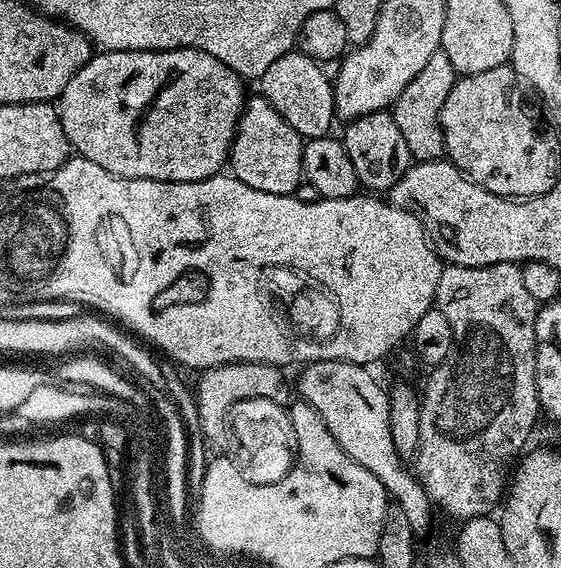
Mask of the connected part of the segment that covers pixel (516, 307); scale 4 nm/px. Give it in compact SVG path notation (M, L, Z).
M502 262L501 264L478 266L477 268L444 265L441 280L437 280L435 306L441 312L445 312L445 317L449 320L449 328L453 328L455 346L451 349L451 355L440 366L434 367L428 373L431 375L428 376L423 390L421 386L421 401L419 404L421 434L417 444L417 452L413 459L413 473L420 484L423 485L423 491L429 495L432 503L438 509L440 506L449 517L459 518L458 520L481 518L490 515L492 513L491 509L495 505L495 509L500 505L505 494L505 487L509 482L509 471L516 459L524 453L525 447L523 445L526 444L527 437L530 436L531 429L535 426L535 421L541 418L539 401L537 400L537 384L535 383L535 316L537 304L525 288L522 269L514 262Z

